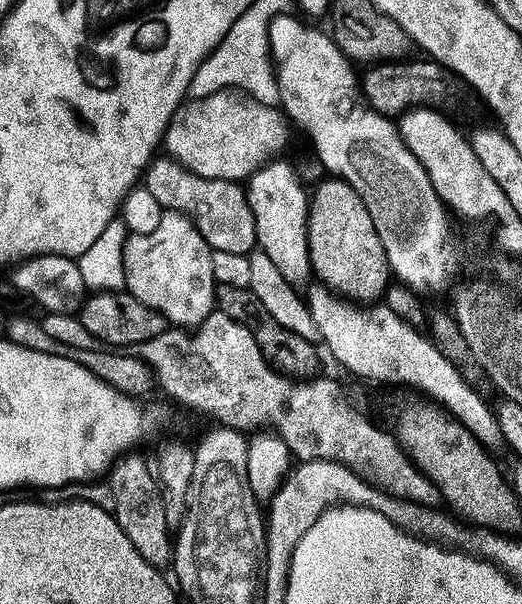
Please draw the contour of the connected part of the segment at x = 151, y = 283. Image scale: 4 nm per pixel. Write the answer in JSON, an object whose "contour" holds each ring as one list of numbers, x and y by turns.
{"contour":[[165,209,157,227,149,234,129,233,122,248,122,264,125,291,128,291,159,314,165,321,175,326,197,327,215,309,215,280,212,272,211,256,213,247,205,238,205,233,189,219,185,211]]}

